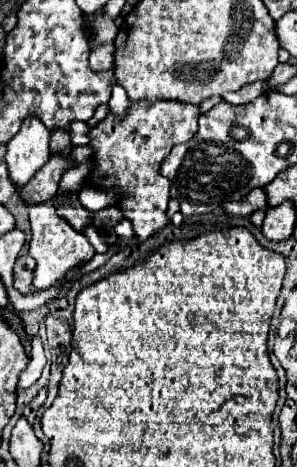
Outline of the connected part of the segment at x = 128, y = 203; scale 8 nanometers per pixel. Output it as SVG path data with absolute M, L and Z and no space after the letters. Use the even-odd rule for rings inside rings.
M129 100L127 116L109 112L105 120L93 126L87 134L91 140L89 148L93 150L93 168L83 180L83 186L119 190L119 208L123 216L131 220L141 242L167 224L165 210L169 202L169 182L161 174L161 164L173 144L187 142L195 136L199 116L201 108L197 104L185 104L179 100Z

